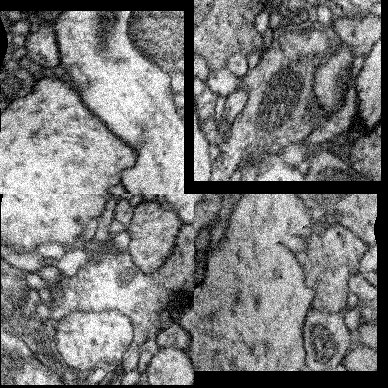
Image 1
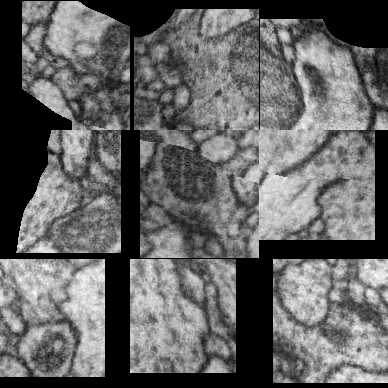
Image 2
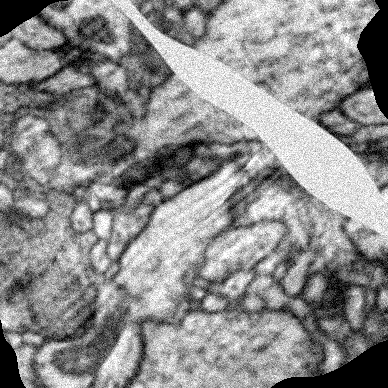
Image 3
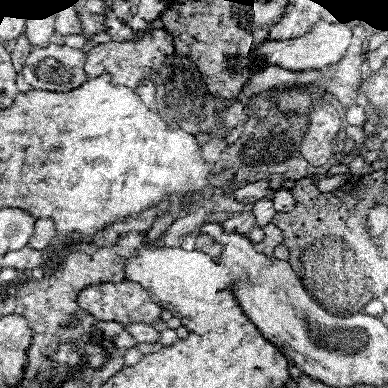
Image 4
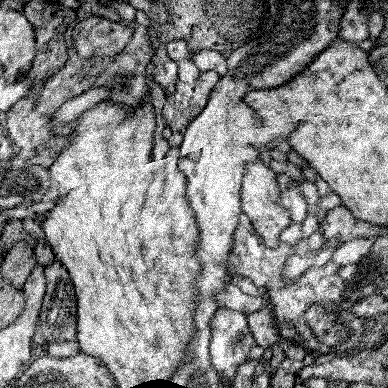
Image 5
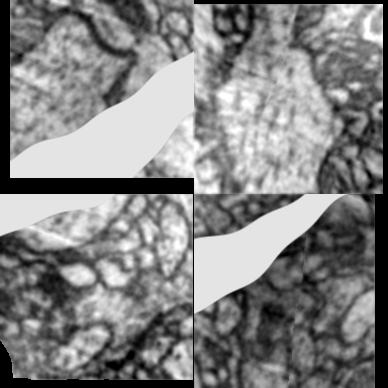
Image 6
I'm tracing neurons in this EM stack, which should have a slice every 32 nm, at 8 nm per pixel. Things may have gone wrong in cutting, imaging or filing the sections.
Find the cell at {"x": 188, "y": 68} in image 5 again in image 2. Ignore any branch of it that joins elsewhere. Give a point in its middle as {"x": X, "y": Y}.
{"x": 221, "y": 148}

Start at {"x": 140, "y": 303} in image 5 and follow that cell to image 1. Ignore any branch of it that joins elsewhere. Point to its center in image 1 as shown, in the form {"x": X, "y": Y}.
{"x": 242, "y": 314}

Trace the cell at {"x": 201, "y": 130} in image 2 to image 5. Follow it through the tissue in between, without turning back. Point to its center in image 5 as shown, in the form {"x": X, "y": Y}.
{"x": 178, "y": 49}

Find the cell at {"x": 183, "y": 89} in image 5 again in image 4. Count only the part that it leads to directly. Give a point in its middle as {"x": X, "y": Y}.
{"x": 242, "y": 222}

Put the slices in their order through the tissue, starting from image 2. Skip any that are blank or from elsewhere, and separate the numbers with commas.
2, 1, 4, 3, 6, 5

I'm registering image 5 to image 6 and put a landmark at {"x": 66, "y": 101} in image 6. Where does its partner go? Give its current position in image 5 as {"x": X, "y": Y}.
{"x": 353, "y": 128}

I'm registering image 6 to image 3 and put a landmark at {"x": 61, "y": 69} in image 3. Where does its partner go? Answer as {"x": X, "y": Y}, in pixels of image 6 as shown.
{"x": 337, "y": 346}

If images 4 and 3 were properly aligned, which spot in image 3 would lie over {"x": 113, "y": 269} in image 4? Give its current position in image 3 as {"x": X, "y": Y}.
{"x": 239, "y": 211}

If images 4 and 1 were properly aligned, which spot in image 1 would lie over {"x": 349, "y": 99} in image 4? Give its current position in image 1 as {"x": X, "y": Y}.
{"x": 340, "y": 24}

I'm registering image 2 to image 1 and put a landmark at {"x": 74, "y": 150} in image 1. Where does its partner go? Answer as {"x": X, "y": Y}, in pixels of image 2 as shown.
{"x": 363, "y": 202}

